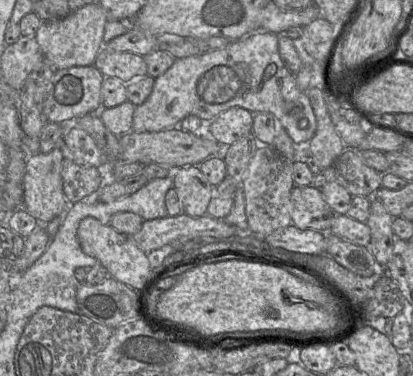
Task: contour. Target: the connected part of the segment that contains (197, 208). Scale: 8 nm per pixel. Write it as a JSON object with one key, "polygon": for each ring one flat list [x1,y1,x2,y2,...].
{"polygon":[[198,165,184,166,174,170,173,187,179,195,182,213,191,217,207,214,215,186,208,182]]}

